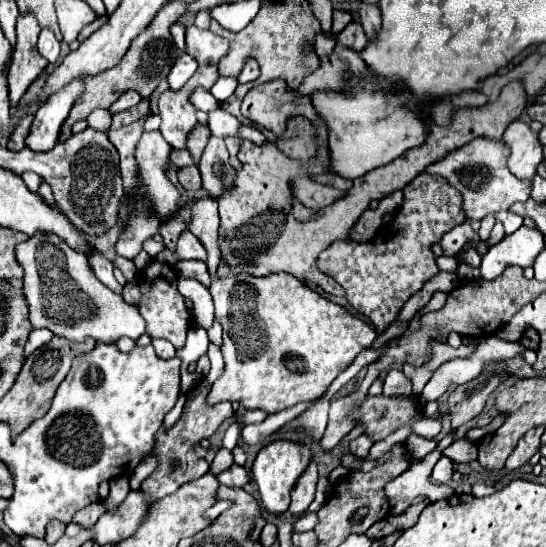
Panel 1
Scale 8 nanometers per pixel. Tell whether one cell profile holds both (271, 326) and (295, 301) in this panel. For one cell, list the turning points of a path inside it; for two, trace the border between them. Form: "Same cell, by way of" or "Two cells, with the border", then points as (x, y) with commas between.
Same cell, by way of (285, 312)

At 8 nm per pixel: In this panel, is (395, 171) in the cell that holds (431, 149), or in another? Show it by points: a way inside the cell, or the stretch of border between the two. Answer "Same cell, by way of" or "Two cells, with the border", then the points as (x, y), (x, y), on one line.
Same cell, by way of (415, 163)

